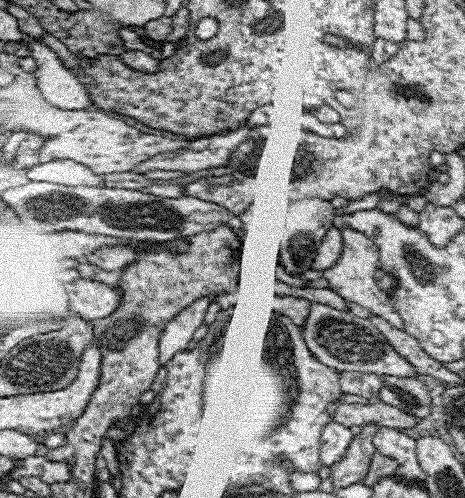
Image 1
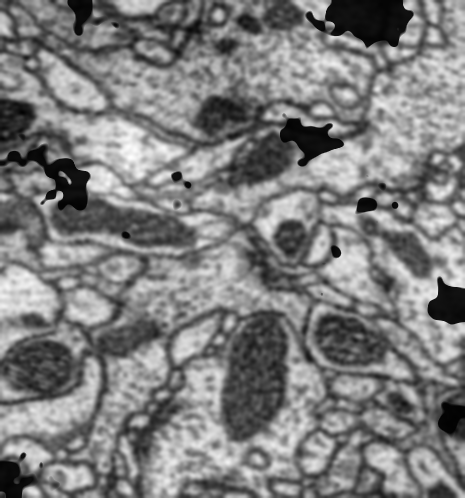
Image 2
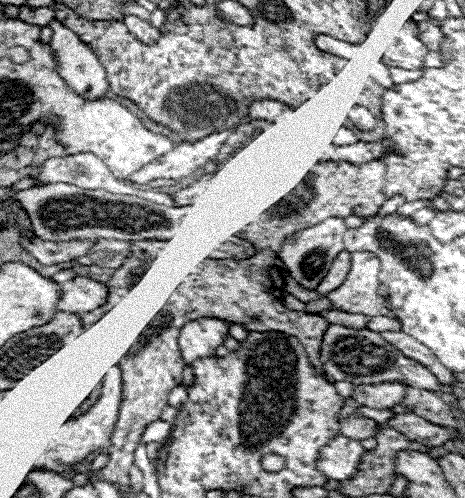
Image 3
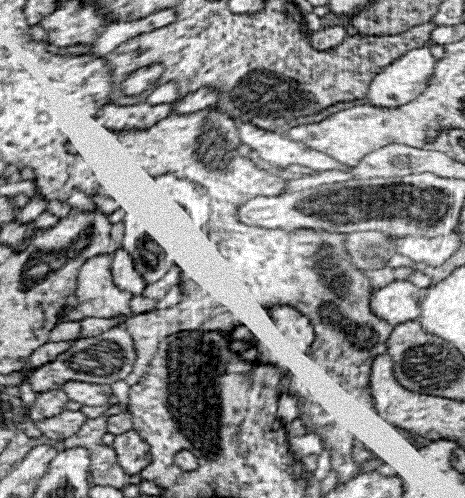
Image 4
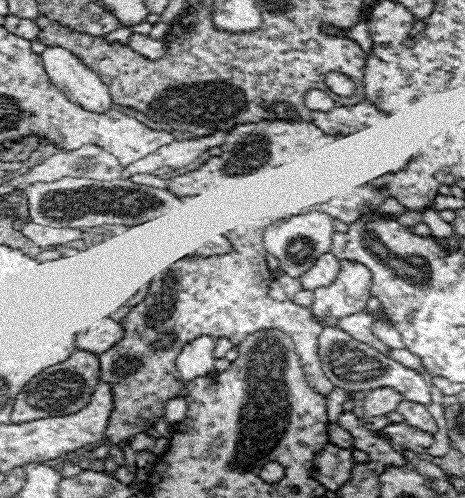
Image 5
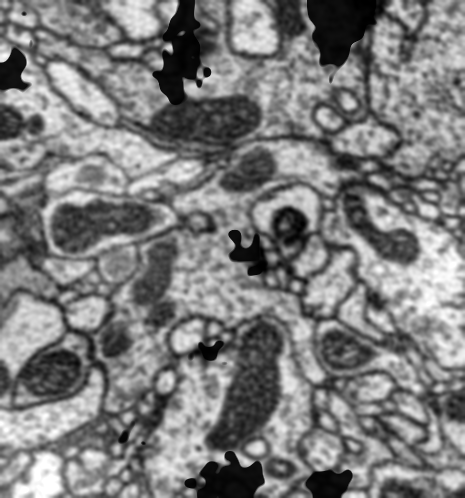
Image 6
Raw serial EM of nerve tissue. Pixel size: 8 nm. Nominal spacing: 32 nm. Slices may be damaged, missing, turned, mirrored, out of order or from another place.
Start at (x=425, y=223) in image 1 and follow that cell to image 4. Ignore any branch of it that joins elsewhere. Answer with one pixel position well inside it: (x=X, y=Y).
(x=19, y=236)

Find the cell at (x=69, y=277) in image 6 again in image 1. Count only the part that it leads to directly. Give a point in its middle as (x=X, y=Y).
(x=69, y=244)

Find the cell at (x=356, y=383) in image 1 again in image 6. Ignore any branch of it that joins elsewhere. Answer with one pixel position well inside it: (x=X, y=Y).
(x=375, y=387)

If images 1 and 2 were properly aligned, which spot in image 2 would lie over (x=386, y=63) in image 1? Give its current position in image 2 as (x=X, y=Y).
(x=399, y=66)

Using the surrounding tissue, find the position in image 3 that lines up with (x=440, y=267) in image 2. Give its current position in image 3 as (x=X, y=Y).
(x=445, y=274)

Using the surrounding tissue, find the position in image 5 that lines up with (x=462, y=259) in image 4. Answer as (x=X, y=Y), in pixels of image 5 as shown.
(x=18, y=239)

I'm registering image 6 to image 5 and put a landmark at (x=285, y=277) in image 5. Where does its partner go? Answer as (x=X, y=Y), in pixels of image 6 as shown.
(x=278, y=261)

